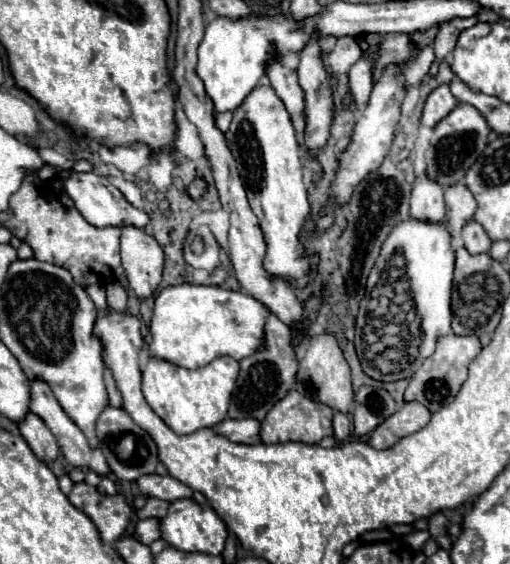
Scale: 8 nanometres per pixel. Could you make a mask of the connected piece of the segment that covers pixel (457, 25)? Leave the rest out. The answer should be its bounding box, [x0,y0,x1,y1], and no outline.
[430,18,476,76]

